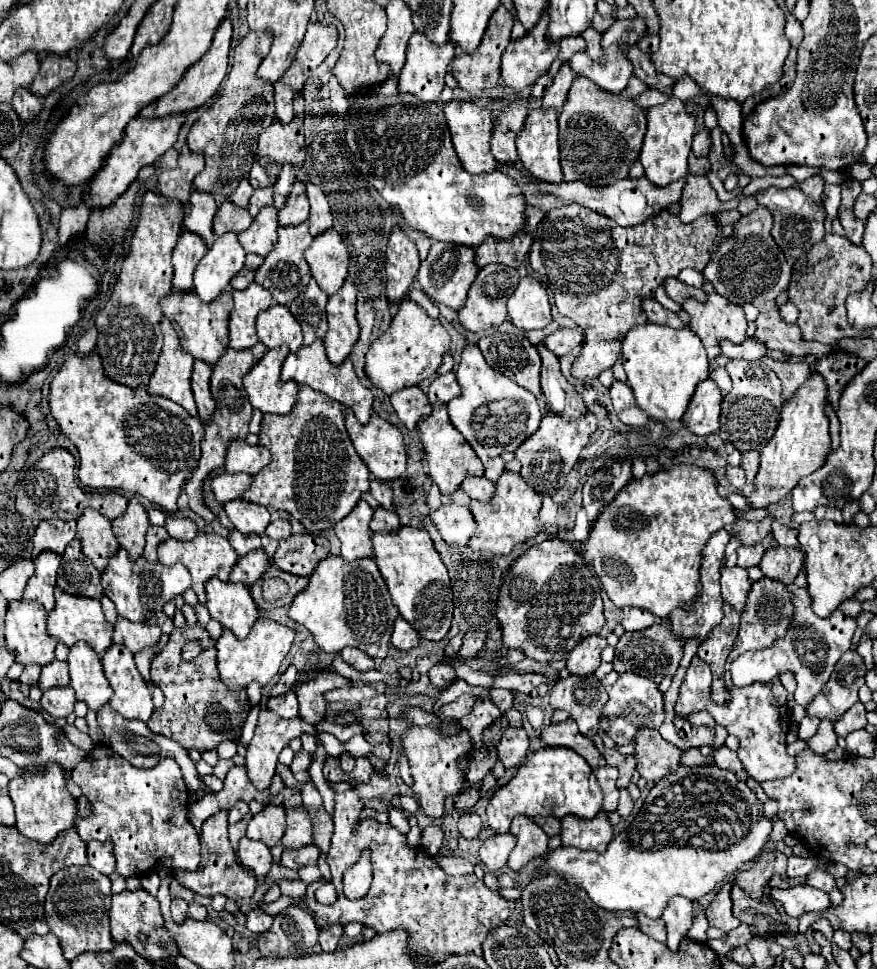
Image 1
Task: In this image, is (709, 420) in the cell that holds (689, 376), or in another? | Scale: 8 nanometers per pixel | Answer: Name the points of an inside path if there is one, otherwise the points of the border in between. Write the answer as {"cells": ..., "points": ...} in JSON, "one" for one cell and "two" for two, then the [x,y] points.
{"cells":"two","points":[[681,422],[690,401],[693,399],[697,386],[711,378]]}

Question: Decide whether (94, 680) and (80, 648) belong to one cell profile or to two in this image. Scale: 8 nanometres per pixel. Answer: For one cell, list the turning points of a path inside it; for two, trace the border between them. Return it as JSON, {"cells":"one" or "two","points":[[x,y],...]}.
{"cells":"one","points":[[88,671]]}

